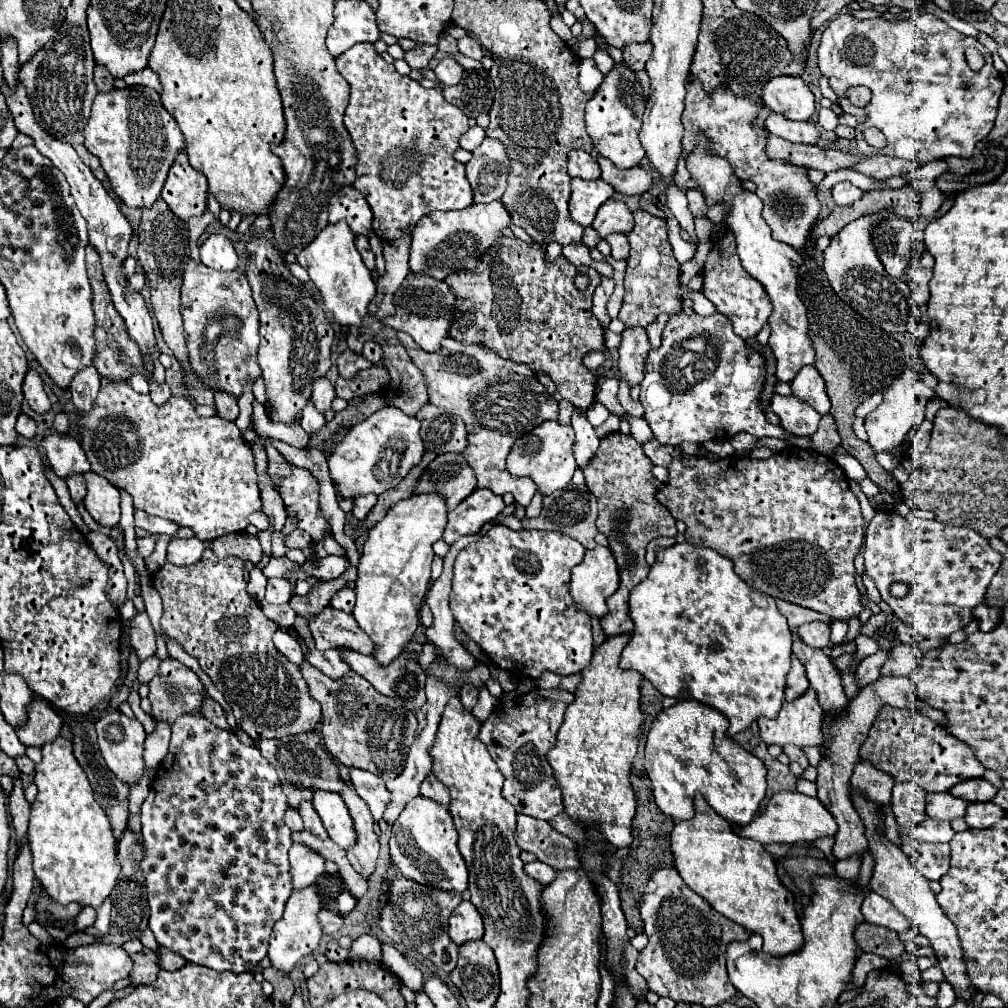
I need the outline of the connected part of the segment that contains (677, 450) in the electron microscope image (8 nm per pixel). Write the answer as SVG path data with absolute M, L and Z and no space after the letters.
M657 439L643 445L643 449L654 465L666 468L674 458L681 459L683 453L680 447L661 445Z

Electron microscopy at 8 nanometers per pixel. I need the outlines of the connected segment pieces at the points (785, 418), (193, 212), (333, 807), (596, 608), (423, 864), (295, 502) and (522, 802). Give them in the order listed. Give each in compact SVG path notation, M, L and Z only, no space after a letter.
M773 393L771 397L771 409L777 417L781 417L783 429L787 429L793 435L811 437L821 421L821 415L807 405L807 401L799 401L795 395L783 397L779 393Z
M185 151L175 157L161 197L179 219L191 219L207 211L207 179L189 165Z
M317 789L313 793L313 807L319 813L329 837L343 849L349 849L355 843L355 829L347 805L339 797L339 793Z
M595 547L571 571L571 597L587 615L603 619L607 615L605 599L619 587L617 563L611 549Z
M417 795L413 797L397 817L397 821L391 827L391 859L399 867L399 871L419 881L421 885L445 889L445 891L465 891L467 889L467 867L465 861L457 849L457 829L453 823L453 817L447 807L439 805L437 801L431 801L429 797Z
M293 467L291 477L281 483L279 489L287 513L297 513L297 527L309 531L313 541L319 541L325 531L329 531L327 519L319 511L319 487L315 477L307 469Z
M533 689L499 705L497 711L489 715L489 719L481 727L479 739L487 745L493 761L503 773L503 795L507 801L513 803L517 813L549 821L563 811L561 789L547 761L547 751L555 747L555 737L563 723L565 709L571 705L573 699L573 693L565 689Z

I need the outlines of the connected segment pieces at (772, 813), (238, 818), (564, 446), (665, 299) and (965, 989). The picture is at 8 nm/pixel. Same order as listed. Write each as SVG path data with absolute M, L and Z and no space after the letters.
M783 791L783 793L775 793L769 801L769 805L765 807L765 811L761 815L757 815L749 825L745 827L733 827L735 833L749 837L749 839L757 839L759 843L767 845L767 843L797 843L797 841L817 841L821 837L835 837L835 833L839 831L839 825L835 821L835 817L831 817L829 809L817 801L817 797L807 797L799 791Z
M201 713L183 715L175 721L171 743L169 743L169 753L161 761L157 777L151 783L149 795L141 805L143 845L145 845L145 857L141 861L141 869L143 869L145 885L147 885L147 901L151 907L149 929L155 933L155 939L161 947L167 947L171 951L181 953L191 963L207 965L215 971L233 971L233 973L251 971L267 955L271 929L279 921L279 917L283 915L283 907L287 903L287 897L293 891L291 877L289 877L289 859L287 859L287 851L289 851L293 841L291 841L291 829L283 823L283 813L287 807L289 807L287 797L283 795L283 791L279 787L279 777L277 777L275 769L267 763L267 759L259 753L257 747L243 745L235 737L235 733L215 727Z
M547 421L537 429L533 429L531 433L519 437L519 441L515 441L511 455L507 457L507 469L513 475L529 475L537 483L537 489L543 495L551 495L553 491L569 485L577 469L571 451L573 441L575 441L575 431L571 425L559 425L557 421Z
M643 209L635 211L635 227L627 233L631 243L629 265L625 275L625 299L619 313L619 319L625 327L643 327L647 329L657 321L661 313L677 315L683 311L683 303L679 299L679 269L681 263L675 259L669 237L667 237L667 219L659 219Z
M853 791L853 803L855 809L859 811L863 823L865 823L865 831L867 831L867 839L869 839L869 851L875 857L875 869L873 869L873 879L869 883L871 891L883 895L885 899L889 899L931 943L931 947L935 949L935 955L939 959L939 965L945 973L945 979L953 985L955 993L959 997L963 997L965 1001L969 1001L973 997L973 993L977 991L965 971L965 961L963 961L963 951L961 951L961 943L957 937L957 929L955 925L945 917L941 905L935 899L935 893L929 889L929 881L911 865L911 861L907 861L907 855L903 853L903 849L895 847L893 843L889 843L885 839L885 835L879 835L879 817L877 811L879 807L867 799L863 799L857 791Z

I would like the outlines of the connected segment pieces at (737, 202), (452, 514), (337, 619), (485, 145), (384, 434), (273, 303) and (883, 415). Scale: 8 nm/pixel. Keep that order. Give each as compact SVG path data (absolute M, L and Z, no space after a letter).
M697 133L695 149L687 153L685 165L687 171L691 173L691 179L697 183L697 189L703 193L707 205L725 205L729 209L723 219L723 225L731 229L731 233L735 235L739 259L745 271L767 289L775 305L769 317L769 347L773 349L773 355L777 359L777 379L791 381L803 365L815 361L815 351L807 337L807 309L797 295L797 267L803 261L801 253L789 247L787 243L779 243L771 237L771 229L761 217L763 201L759 201L759 197L753 191L747 191L741 185L741 179L735 177L735 171L725 157L717 157L711 151L711 141L705 137L705 133Z
M475 489L453 511L449 511L449 523L443 533L443 541L455 543L463 535L479 533L481 525L495 519L505 509L503 497L491 493L491 489Z
M331 605L323 607L323 611L317 615L309 615L309 629L319 651L341 645L365 655L371 655L373 651L371 639L367 639L365 633L357 627L355 617Z
M485 137L467 163L467 179L471 183L475 203L491 203L501 199L507 189L507 169L507 147L499 139Z
M385 407L357 423L347 433L347 437L333 449L333 455L329 457L329 471L343 497L355 497L361 493L379 495L387 489L393 489L421 461L423 453L425 447L419 437L419 421L405 415L401 409Z
M253 237L247 243L251 261L247 263L245 275L253 289L253 299L261 317L261 345L259 345L259 367L263 371L269 421L291 425L299 421L301 411L311 401L311 385L323 377L331 367L331 345L333 329L321 305L313 299L313 283L303 283L285 269L277 249L269 239Z
M907 369L901 377L897 377L891 383L891 387L885 391L883 403L873 413L869 413L869 417L865 419L865 429L869 435L867 441L871 443L871 447L875 451L889 453L889 451L897 449L899 445L903 445L907 435L911 433L911 429L919 427L921 421L925 419L925 403L933 397L935 397L933 389L929 389L923 381L919 381L913 371Z

